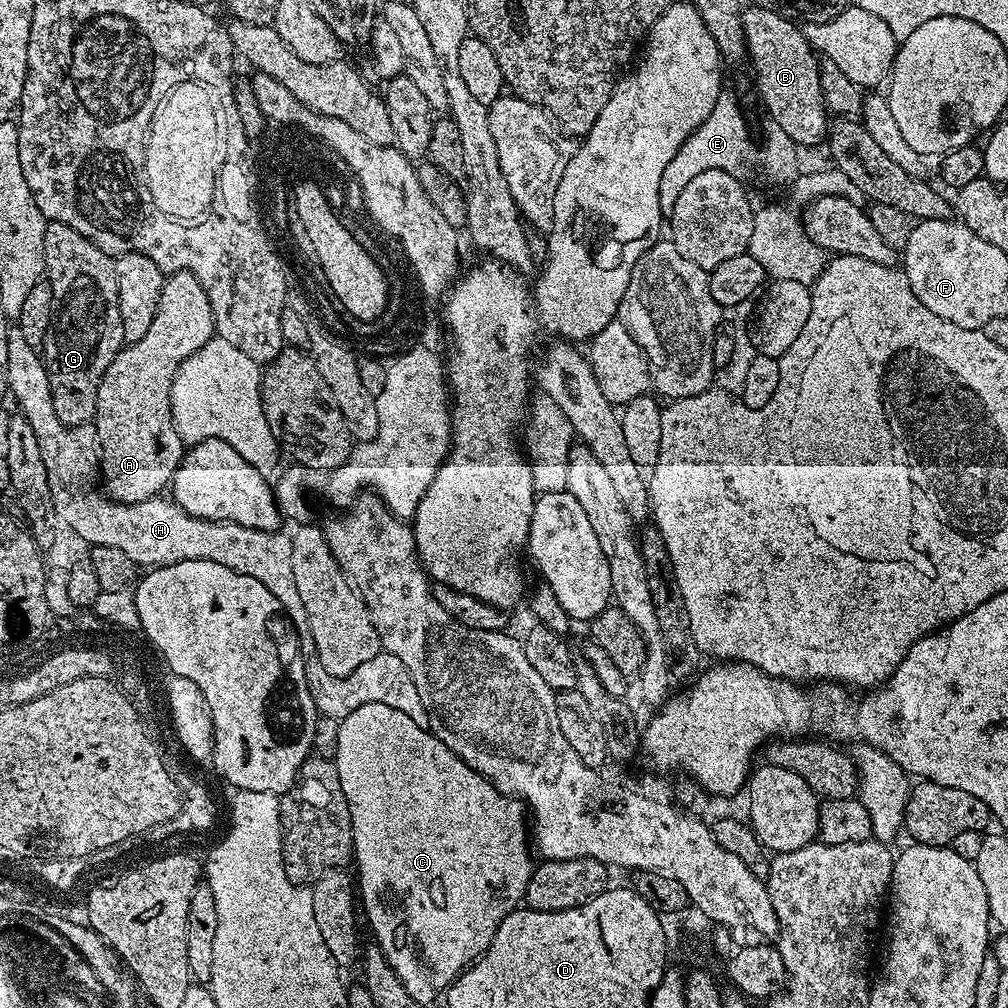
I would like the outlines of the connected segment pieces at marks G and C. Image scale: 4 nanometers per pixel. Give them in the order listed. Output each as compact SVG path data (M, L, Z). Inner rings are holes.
M48 222L44 226L44 276L52 291L54 315L50 331L44 337L42 359L52 387L54 414L66 425L87 424L95 417L98 402L98 386L102 374L114 362L124 347L122 314L118 310L118 278L113 257L90 242L78 230L62 222Z
M366 702L366 706L358 706L358 710L351 712L339 723L335 762L338 778L342 782L342 794L346 794L346 802L350 806L352 851L354 864L360 867L358 896L362 901L362 912L363 915L364 912L368 915L368 924L376 935L373 936L374 943L382 950L386 962L394 966L394 974L402 978L406 994L410 994L414 1002L428 1006L439 996L441 999L442 994L447 993L450 985L460 977L461 972L469 964L479 960L490 946L502 918L506 918L506 914L521 907L534 867L533 853L530 851L530 828L526 823L526 808L521 801L505 796L492 781L475 772L466 761L459 760L455 752L445 746L435 731L427 732L421 721L406 718L406 714L402 714L402 710L394 710L394 706L382 706L382 702Z

